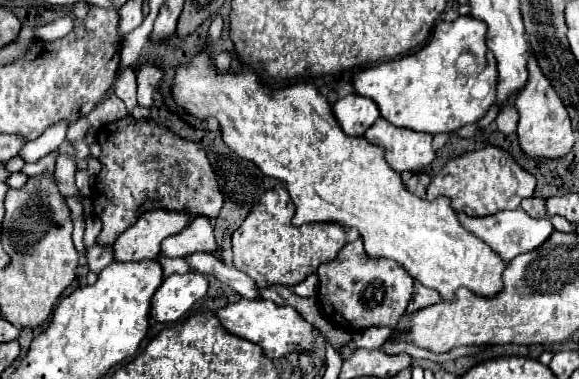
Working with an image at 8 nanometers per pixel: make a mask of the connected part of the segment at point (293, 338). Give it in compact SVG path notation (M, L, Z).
M239 300L231 302L229 306L217 310L219 322L235 336L251 340L265 350L265 356L275 360L283 358L291 352L295 354L313 354L315 350L315 334L313 326L295 310L295 308L281 308L271 300Z

